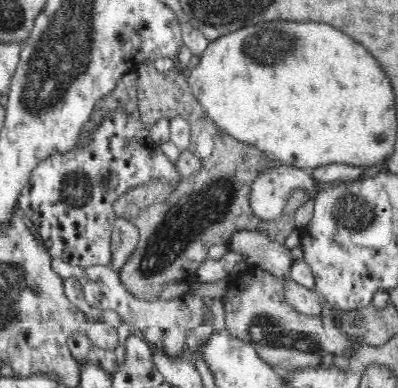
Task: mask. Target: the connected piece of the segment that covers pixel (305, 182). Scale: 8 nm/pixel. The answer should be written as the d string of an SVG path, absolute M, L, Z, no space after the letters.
M276 161L272 165L265 166L255 176L250 185L248 198L252 214L266 225L276 221L283 215L291 191L297 188L303 189L312 200L314 200L315 195L317 195L320 189L319 184L311 177L311 170L287 165L281 161Z

